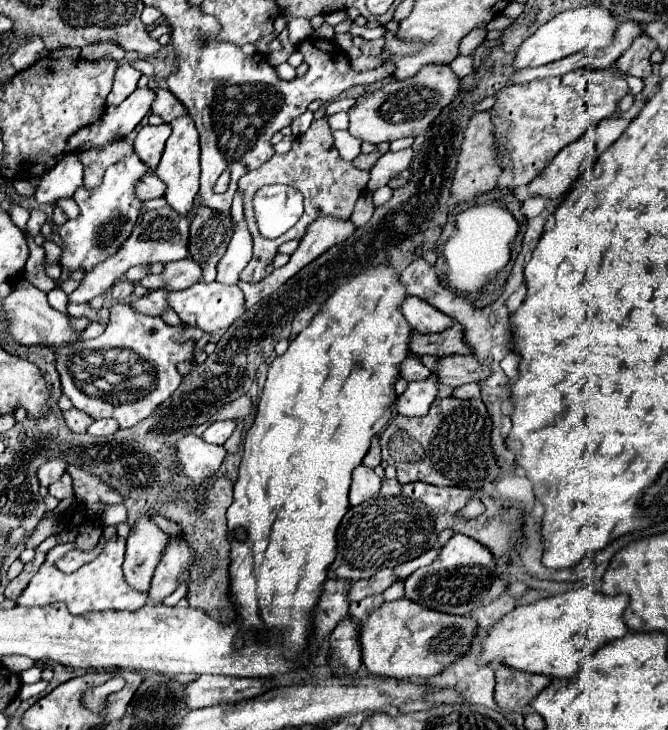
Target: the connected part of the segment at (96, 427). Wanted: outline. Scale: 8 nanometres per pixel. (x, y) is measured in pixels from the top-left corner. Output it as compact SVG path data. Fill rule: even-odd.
M108 418L108 420L94 420L94 424L88 426L88 434L90 436L110 436L118 430L116 420Z

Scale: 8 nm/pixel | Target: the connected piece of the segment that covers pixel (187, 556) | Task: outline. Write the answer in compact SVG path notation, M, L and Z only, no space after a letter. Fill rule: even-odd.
M170 538L162 560L154 572L148 596L154 602L162 602L166 596L170 596L180 582L188 580L188 568L192 564L192 552L188 542L182 538Z

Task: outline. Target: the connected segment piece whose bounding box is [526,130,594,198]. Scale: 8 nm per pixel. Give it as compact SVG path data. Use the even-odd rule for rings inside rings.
M588 130L578 140L562 148L554 160L526 186L528 196L560 198L580 174L580 164L594 154L594 130Z

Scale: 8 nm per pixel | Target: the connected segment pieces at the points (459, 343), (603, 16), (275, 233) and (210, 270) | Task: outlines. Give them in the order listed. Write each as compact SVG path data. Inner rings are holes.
M452 324L444 332L438 334L420 334L412 332L408 350L414 354L432 354L432 356L446 356L446 354L470 354L470 346L464 342L460 324Z
M586 6L570 12L562 12L544 26L540 26L524 44L516 50L516 60L514 68L526 68L526 66L542 66L550 64L556 60L562 60L570 54L576 54L584 48L604 48L614 40L614 30L616 30L616 20L612 14L600 6Z
M263 186L254 196L254 210L260 234L264 238L278 238L290 230L302 216L302 196L290 186Z
M196 208L190 224L190 256L202 266L202 280L216 278L216 264L224 256L226 246L234 234L230 212L212 212L212 208Z

